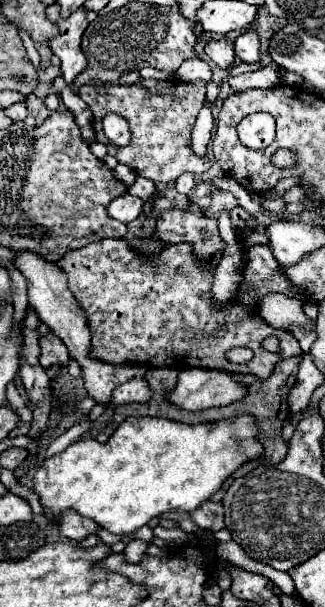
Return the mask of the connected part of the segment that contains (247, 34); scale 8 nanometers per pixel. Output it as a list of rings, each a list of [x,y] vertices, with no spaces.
[[[252,25],[252,29],[246,29],[240,37],[236,37],[234,47],[236,47],[236,57],[240,61],[244,61],[244,63],[258,63],[260,55],[258,55],[256,25]]]

